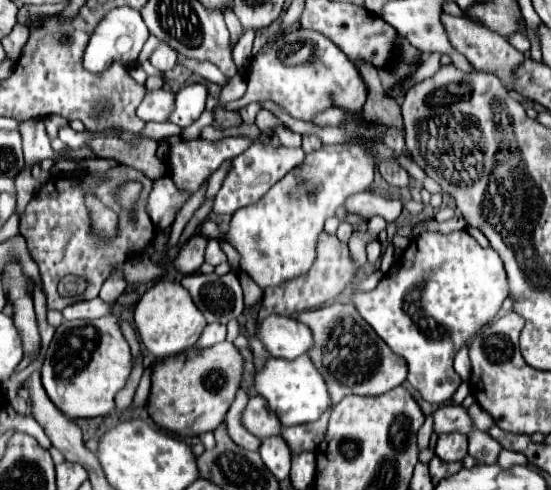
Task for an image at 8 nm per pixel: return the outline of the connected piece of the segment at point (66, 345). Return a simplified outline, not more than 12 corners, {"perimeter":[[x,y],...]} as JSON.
{"perimeter":[[118,317],[62,321],[42,385],[68,417],[104,417],[132,373]]}

